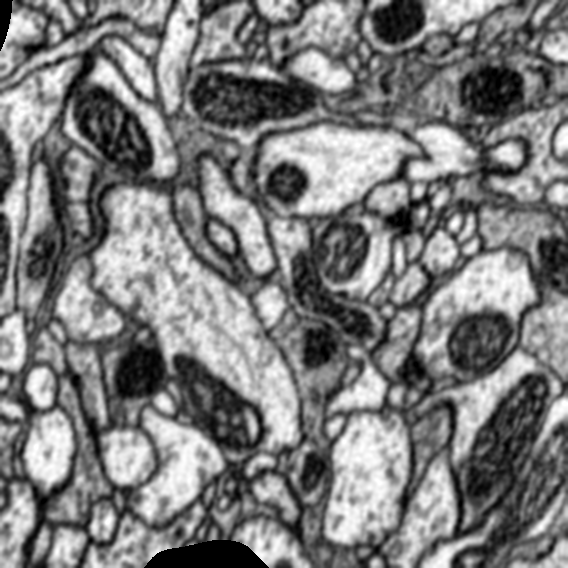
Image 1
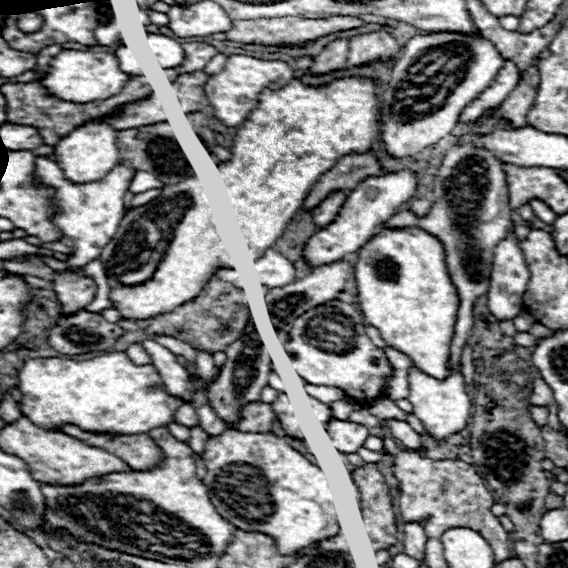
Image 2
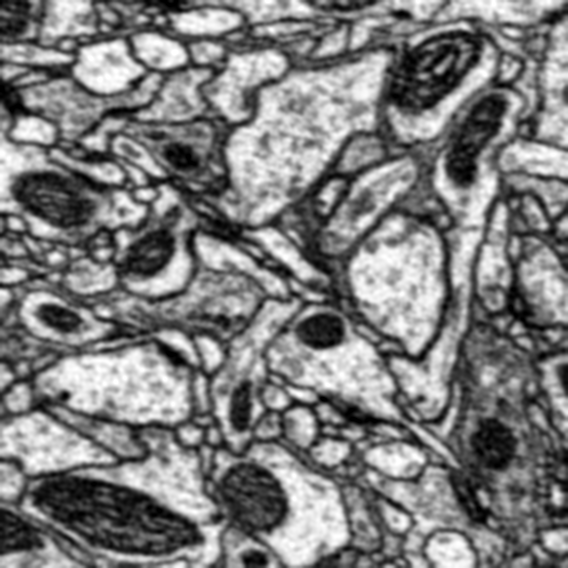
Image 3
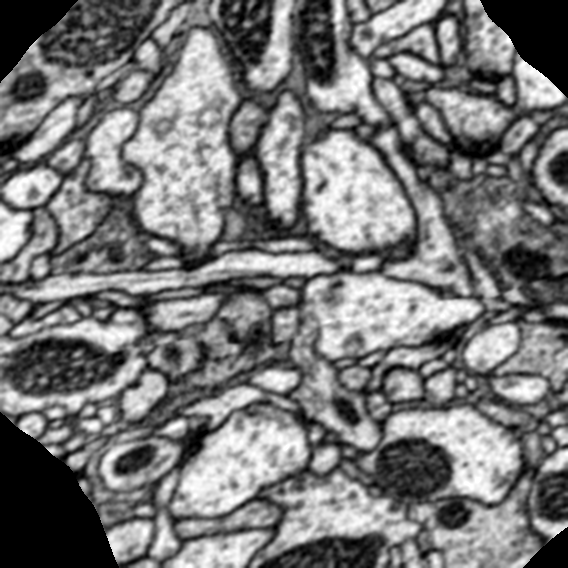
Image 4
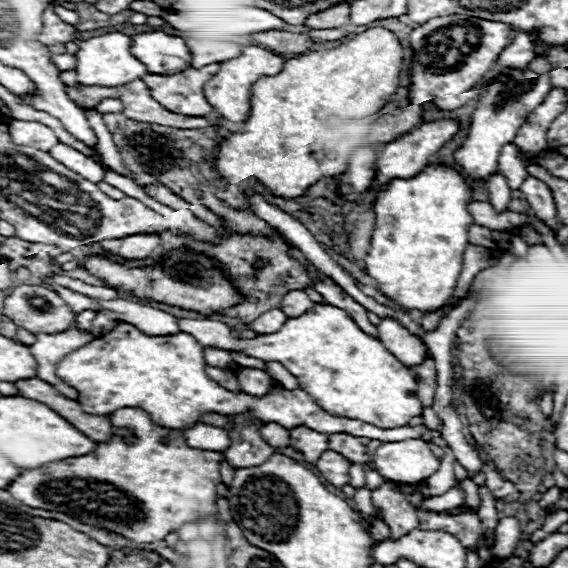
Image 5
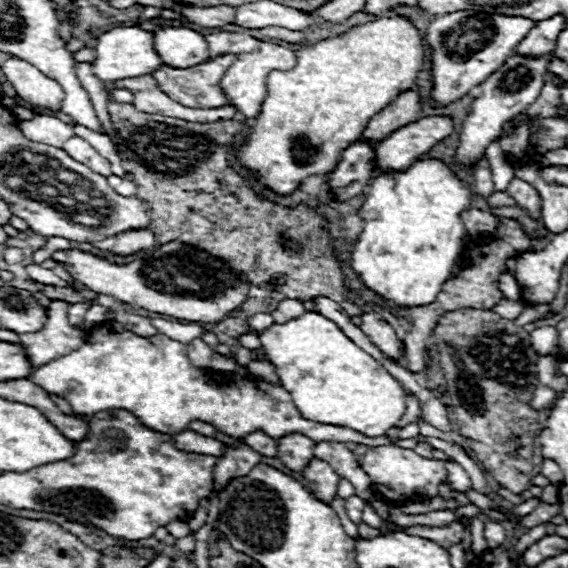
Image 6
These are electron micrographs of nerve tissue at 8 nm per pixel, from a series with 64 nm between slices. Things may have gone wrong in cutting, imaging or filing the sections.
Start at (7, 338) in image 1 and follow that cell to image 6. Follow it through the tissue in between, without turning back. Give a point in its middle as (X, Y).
(262, 13)

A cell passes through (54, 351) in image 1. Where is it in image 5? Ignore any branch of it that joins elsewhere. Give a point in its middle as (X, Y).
(204, 52)

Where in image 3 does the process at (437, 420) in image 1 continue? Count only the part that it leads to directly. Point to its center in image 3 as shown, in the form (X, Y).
(117, 438)

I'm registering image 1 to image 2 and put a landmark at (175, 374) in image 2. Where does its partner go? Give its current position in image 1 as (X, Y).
(356, 397)

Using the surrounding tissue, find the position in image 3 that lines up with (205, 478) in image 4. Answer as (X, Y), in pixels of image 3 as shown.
(89, 374)

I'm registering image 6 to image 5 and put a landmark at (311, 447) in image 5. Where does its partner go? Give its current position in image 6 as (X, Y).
(299, 451)

